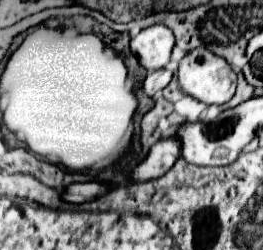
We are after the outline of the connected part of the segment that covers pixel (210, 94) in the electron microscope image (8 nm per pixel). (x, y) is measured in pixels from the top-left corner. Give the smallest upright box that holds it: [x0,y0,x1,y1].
[178,45,236,105]

